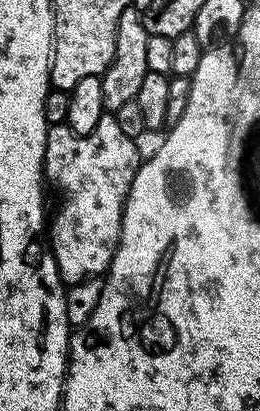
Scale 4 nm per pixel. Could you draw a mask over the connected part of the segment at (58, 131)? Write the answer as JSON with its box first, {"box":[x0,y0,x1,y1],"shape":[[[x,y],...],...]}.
{"box":[44,114,142,286],"shape":[[[105,114],[98,118],[98,126],[94,126],[90,134],[74,134],[74,130],[70,130],[67,123],[49,127],[44,155],[44,175],[47,183],[51,187],[53,184],[64,195],[64,201],[61,202],[56,217],[53,220],[51,217],[46,236],[50,241],[52,257],[58,266],[60,281],[65,286],[82,282],[82,278],[103,277],[107,273],[110,262],[118,250],[124,203],[130,194],[134,174],[142,163],[142,155],[140,156],[136,147],[137,141],[122,134],[121,128],[118,127],[118,118],[114,114]]]}

